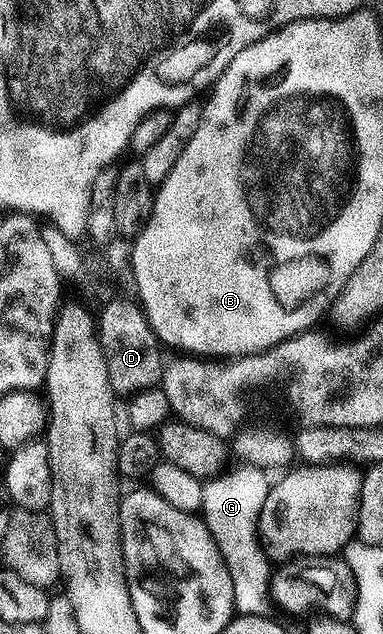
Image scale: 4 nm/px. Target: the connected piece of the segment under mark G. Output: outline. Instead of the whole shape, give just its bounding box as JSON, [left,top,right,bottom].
[199,464,271,615]

